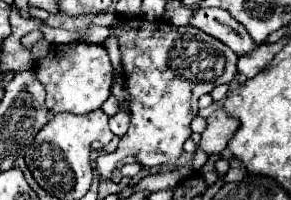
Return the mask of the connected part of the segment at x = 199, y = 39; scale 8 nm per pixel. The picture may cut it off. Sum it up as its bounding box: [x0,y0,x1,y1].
[97,18,237,181]

